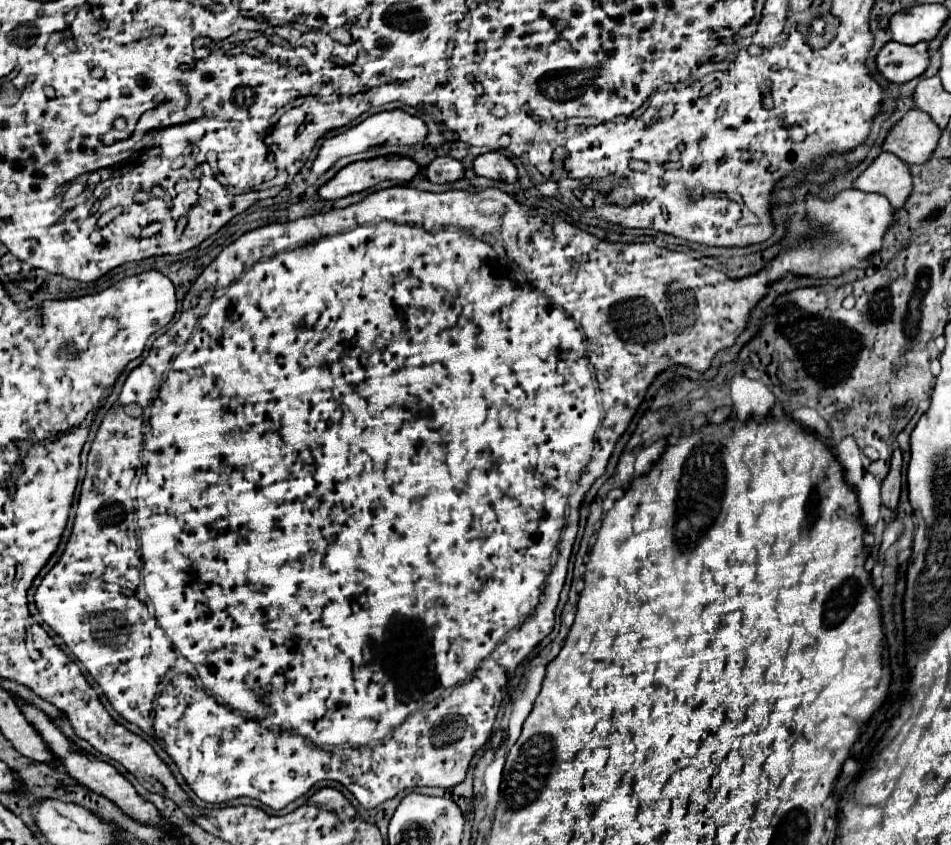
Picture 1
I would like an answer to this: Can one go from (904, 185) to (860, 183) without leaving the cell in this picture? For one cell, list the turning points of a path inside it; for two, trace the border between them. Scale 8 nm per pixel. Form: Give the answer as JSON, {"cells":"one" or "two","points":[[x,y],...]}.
{"cells":"one","points":[[882,184]]}

